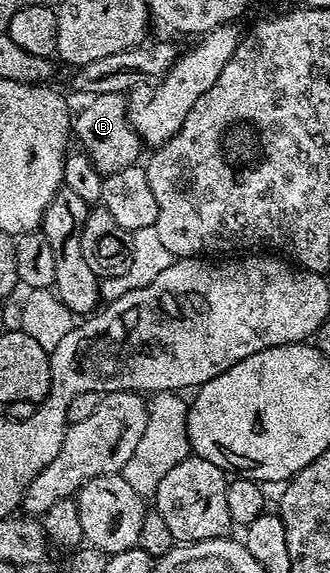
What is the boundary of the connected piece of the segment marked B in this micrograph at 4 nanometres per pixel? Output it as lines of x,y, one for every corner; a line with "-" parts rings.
102,93
91,96
88,103
74,115
74,139
82,148
85,155
105,176
110,173
118,173
118,169
137,166
141,162
140,150
142,144
138,133
130,125
128,120
128,100
121,93

